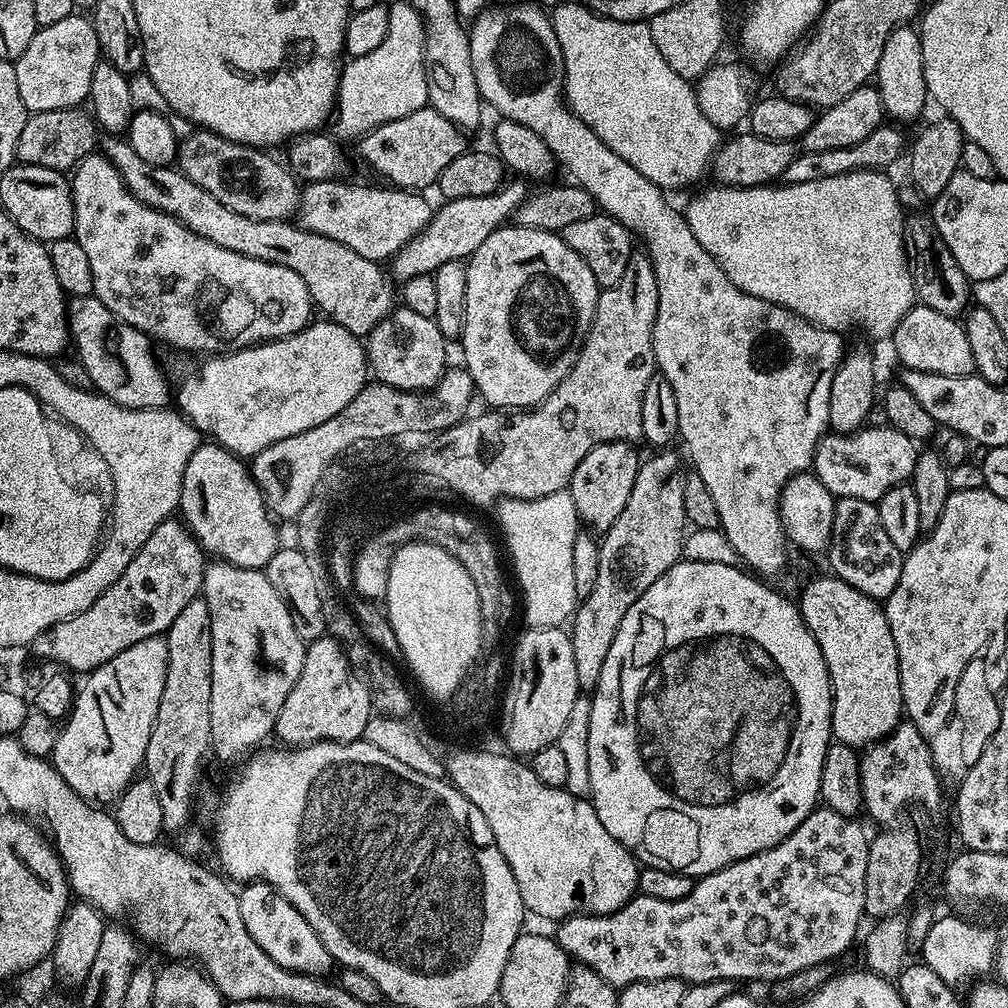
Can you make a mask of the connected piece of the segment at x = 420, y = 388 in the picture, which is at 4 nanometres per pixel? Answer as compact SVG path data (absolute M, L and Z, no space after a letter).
M403 306L393 307L391 314L366 338L366 364L372 367L372 372L377 381L382 384L389 384L395 388L401 388L404 392L425 393L436 387L436 383L444 377L448 360L449 345L444 339L444 335L438 330L435 320L422 318L422 314L414 314L414 310Z

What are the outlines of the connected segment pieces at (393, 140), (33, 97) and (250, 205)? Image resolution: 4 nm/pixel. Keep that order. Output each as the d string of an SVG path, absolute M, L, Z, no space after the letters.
M431 106L414 110L406 118L386 122L360 137L360 156L381 176L381 181L405 190L425 190L439 181L442 170L466 150L465 133L450 118L442 118Z
M73 14L45 28L37 27L30 46L14 61L18 94L25 108L34 113L83 105L94 78L94 66L101 58L98 34L87 15Z
M192 130L188 137L179 141L176 149L179 171L210 190L222 206L234 210L234 214L246 214L255 220L288 220L297 215L300 206L301 185L283 163L280 164L267 151L252 148L222 138L207 130Z

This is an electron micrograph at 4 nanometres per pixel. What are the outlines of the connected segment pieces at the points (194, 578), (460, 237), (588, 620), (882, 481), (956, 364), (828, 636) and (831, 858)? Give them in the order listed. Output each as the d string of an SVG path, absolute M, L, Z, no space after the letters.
M166 519L154 534L150 534L150 538L146 538L130 566L122 570L122 578L118 578L118 582L114 582L114 586L110 586L110 590L90 606L90 610L82 610L82 614L74 614L38 634L34 648L44 655L41 657L61 664L69 673L92 672L110 662L110 658L118 658L122 650L130 650L134 642L142 642L142 638L151 636L164 636L186 602L201 595L205 567L206 553L188 527L179 519Z
M512 178L501 184L497 192L491 192L482 198L458 198L441 203L441 208L437 207L433 211L432 221L392 257L391 275L403 282L418 278L418 274L431 276L438 270L438 266L446 266L446 262L467 261L474 250L478 250L478 246L482 246L482 242L486 242L490 234L494 234L494 230L505 227L515 217L520 203L530 195L527 186L529 187L523 179Z
M660 450L641 463L634 478L634 490L626 498L622 514L603 533L598 558L598 582L594 590L577 607L571 617L570 635L574 650L574 670L578 670L581 689L595 689L598 674L602 674L602 662L626 610L643 592L650 590L670 566L682 556L682 533L686 528L684 515L684 476L680 472L680 460L672 450Z
M863 427L858 432L828 434L821 440L812 459L811 471L839 498L862 498L879 502L886 490L911 481L918 455L917 445L906 434L886 428Z
M921 303L913 306L893 330L890 343L904 368L955 376L971 376L975 373L974 354L970 354L970 342L966 342L963 323L957 318L932 310L930 306Z
M835 574L820 576L817 580L812 580L804 588L804 593L798 599L798 607L810 634L814 634L814 642L822 650L822 658L826 662L826 670L830 674L832 683L832 734L841 744L848 744L851 748L860 750L869 744L875 744L878 740L883 740L885 736L890 735L895 728L902 723L902 717L905 715L904 699L902 698L902 686L900 685L900 671L898 670L898 650L894 646L894 634L890 634L890 622L886 622L886 614L881 601L870 598L866 594L859 592L854 586L850 586L845 580L840 580Z
M820 806L815 812L811 812L778 846L774 846L765 852L754 854L745 860L734 862L722 870L718 870L709 876L699 877L693 883L690 894L686 898L680 898L678 902L662 902L662 898L650 898L639 894L633 896L626 906L622 906L617 912L611 912L605 916L591 914L577 914L566 920L559 921L557 932L554 932L556 943L562 946L562 950L577 965L594 970L598 978L602 978L607 984L619 990L630 986L634 982L654 982L674 978L683 980L685 985L702 984L704 982L718 982L719 980L772 980L779 982L798 974L802 970L810 970L819 964L832 962L835 956L840 956L856 940L856 931L860 928L860 919L865 919L864 895L866 894L866 862L868 861L869 833L864 833L861 821L838 814L834 810Z

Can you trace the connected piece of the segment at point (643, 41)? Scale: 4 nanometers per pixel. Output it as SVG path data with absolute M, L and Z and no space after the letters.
M561 2L551 9L550 15L554 34L558 36L558 46L562 48L562 58L564 59L564 103L575 116L580 118L586 126L590 126L590 130L594 130L594 134L598 134L598 138L602 138L602 142L606 142L606 146L610 146L610 150L614 150L614 154L618 154L618 158L626 158L626 162L630 162L630 166L634 166L634 170L638 170L638 174L646 174L646 178L650 178L650 182L654 182L659 188L665 190L688 188L703 172L709 171L712 157L716 155L716 150L722 143L722 132L702 114L695 87L686 78L676 74L673 67L662 58L661 51L654 44L653 35L645 21L609 20L593 12L591 8L584 7L580 2L576 2L576 4Z

